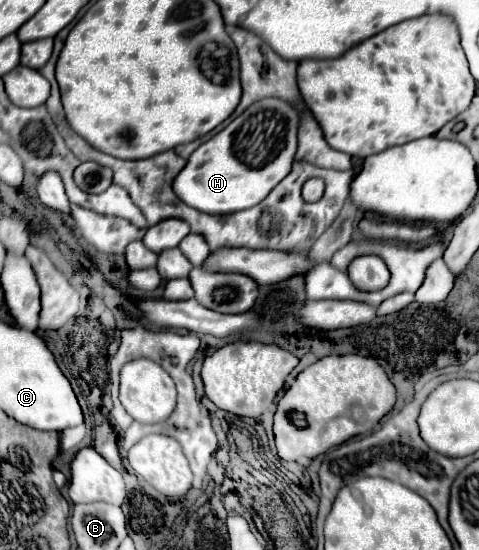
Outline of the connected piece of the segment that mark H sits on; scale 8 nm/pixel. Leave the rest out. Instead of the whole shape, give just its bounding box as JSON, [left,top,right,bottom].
[173,98,299,214]

